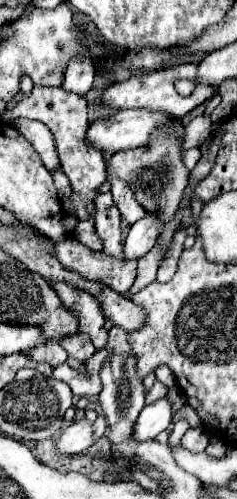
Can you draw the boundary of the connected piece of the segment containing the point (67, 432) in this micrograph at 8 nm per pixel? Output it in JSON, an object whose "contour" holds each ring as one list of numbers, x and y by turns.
{"contour":[[79,420,61,432,55,448,61,454,81,454,91,444,93,444,93,424,87,424,87,420]]}

